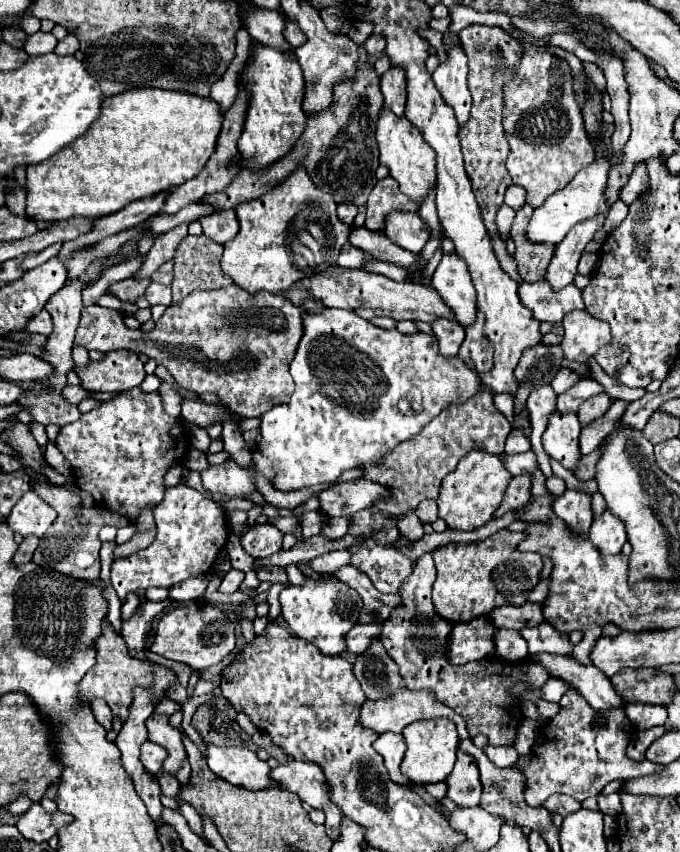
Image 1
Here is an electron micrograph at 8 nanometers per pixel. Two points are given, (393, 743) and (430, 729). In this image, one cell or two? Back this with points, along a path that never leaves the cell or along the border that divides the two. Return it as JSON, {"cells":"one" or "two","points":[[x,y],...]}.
{"cells":"two","points":[[401,733],[404,741],[407,743],[407,749],[400,769],[403,776],[410,780],[411,785]]}

